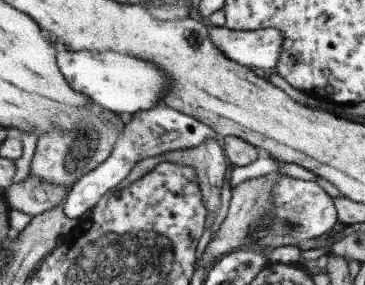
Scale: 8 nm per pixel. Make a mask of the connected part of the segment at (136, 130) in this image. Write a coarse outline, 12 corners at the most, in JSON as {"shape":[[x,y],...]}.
{"shape":[[164,105],[127,119],[111,156],[72,186],[81,220],[137,162],[221,138]]}

